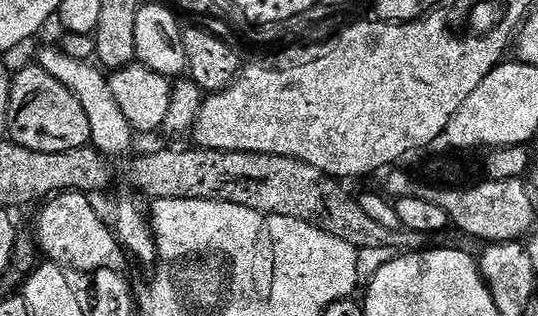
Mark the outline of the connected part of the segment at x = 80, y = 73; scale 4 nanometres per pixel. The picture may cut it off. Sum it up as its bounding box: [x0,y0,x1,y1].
[37,47,133,159]

